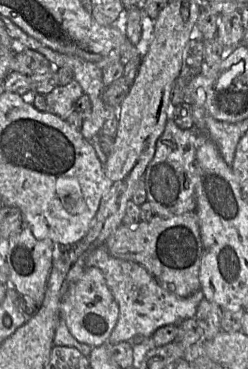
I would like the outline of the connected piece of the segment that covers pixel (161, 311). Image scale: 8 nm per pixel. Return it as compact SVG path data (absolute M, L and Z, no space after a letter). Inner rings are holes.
M105 245L91 252L86 267L98 268L119 308L118 321L108 339L109 344L131 341L139 337L151 338L160 327L195 317L197 307L204 299L199 289L188 297L180 297L162 286L143 266L132 261L115 258Z

